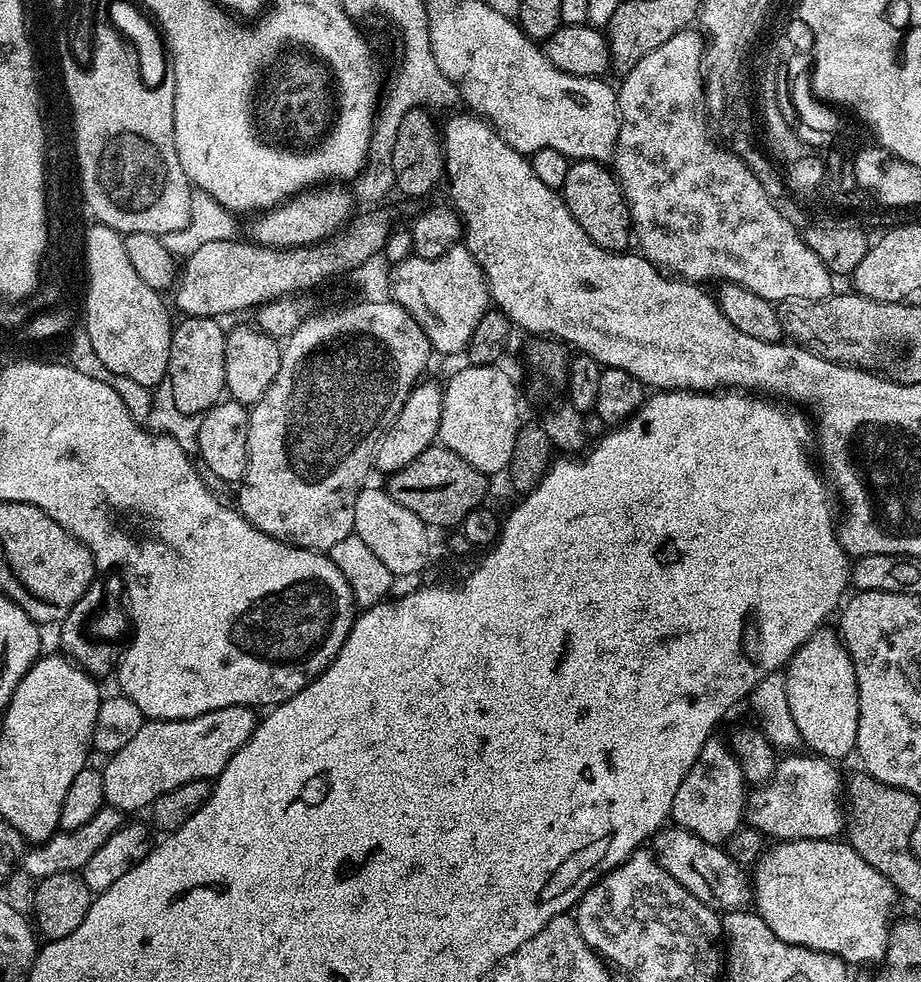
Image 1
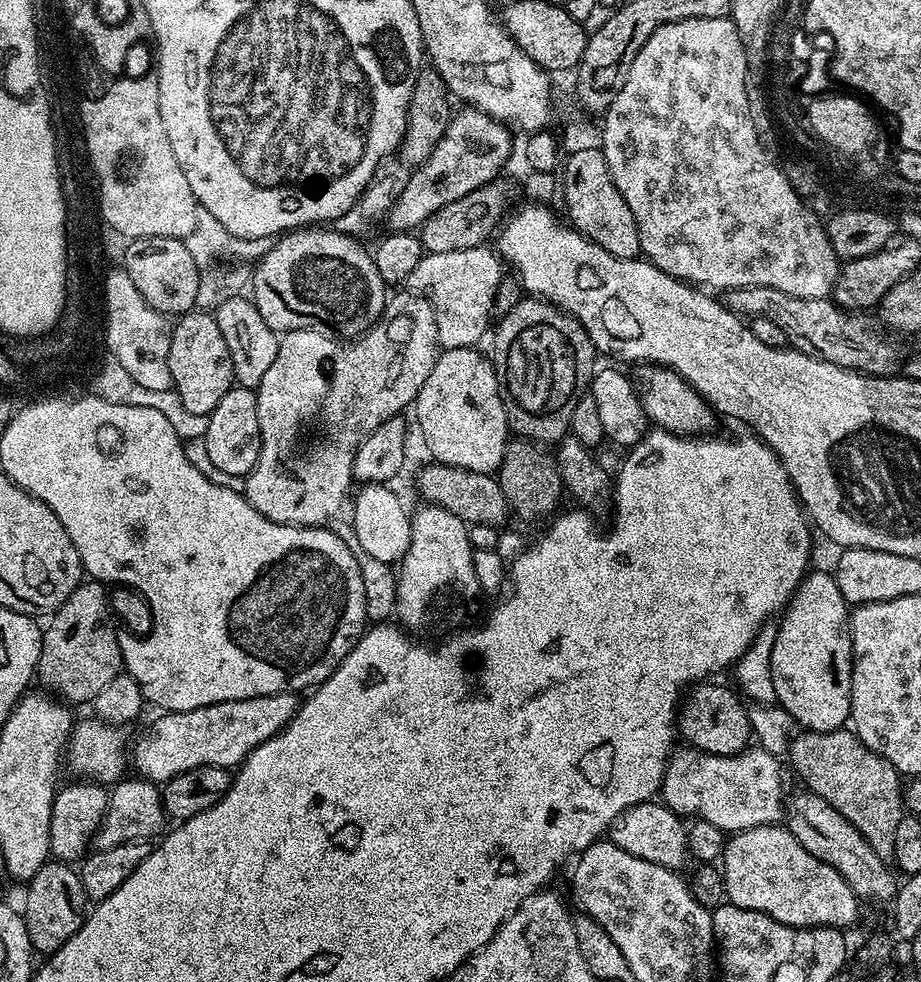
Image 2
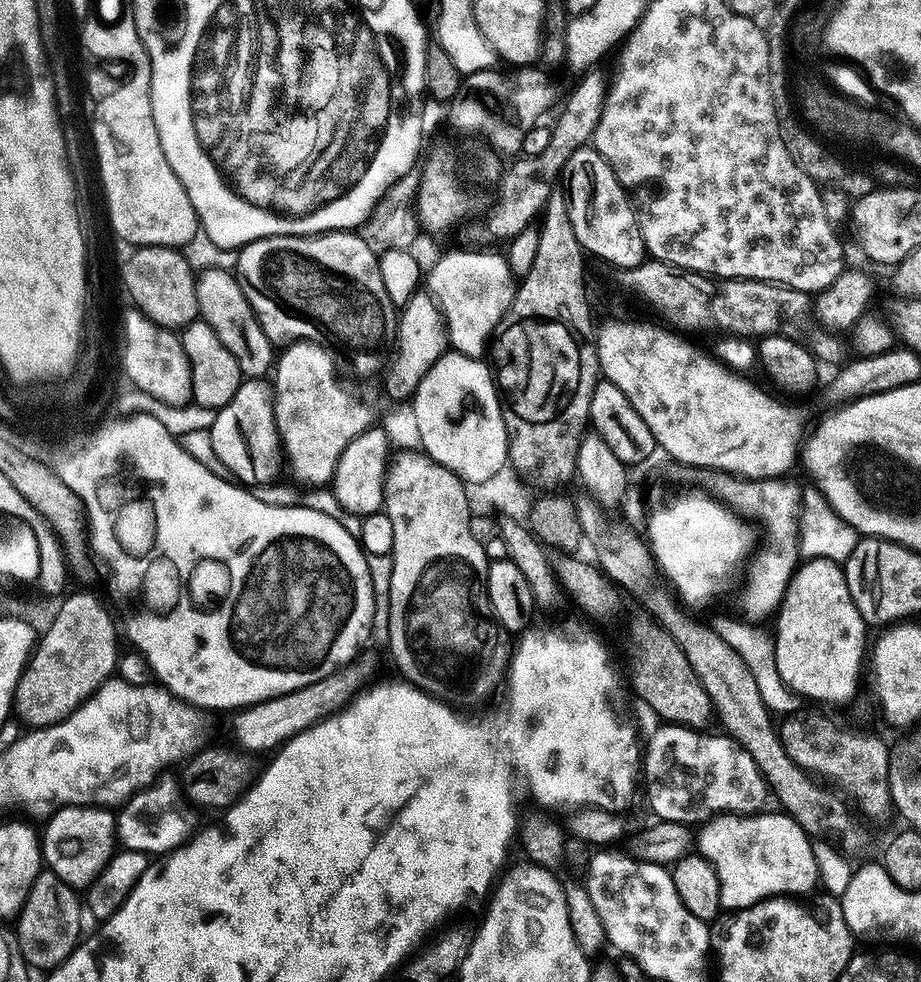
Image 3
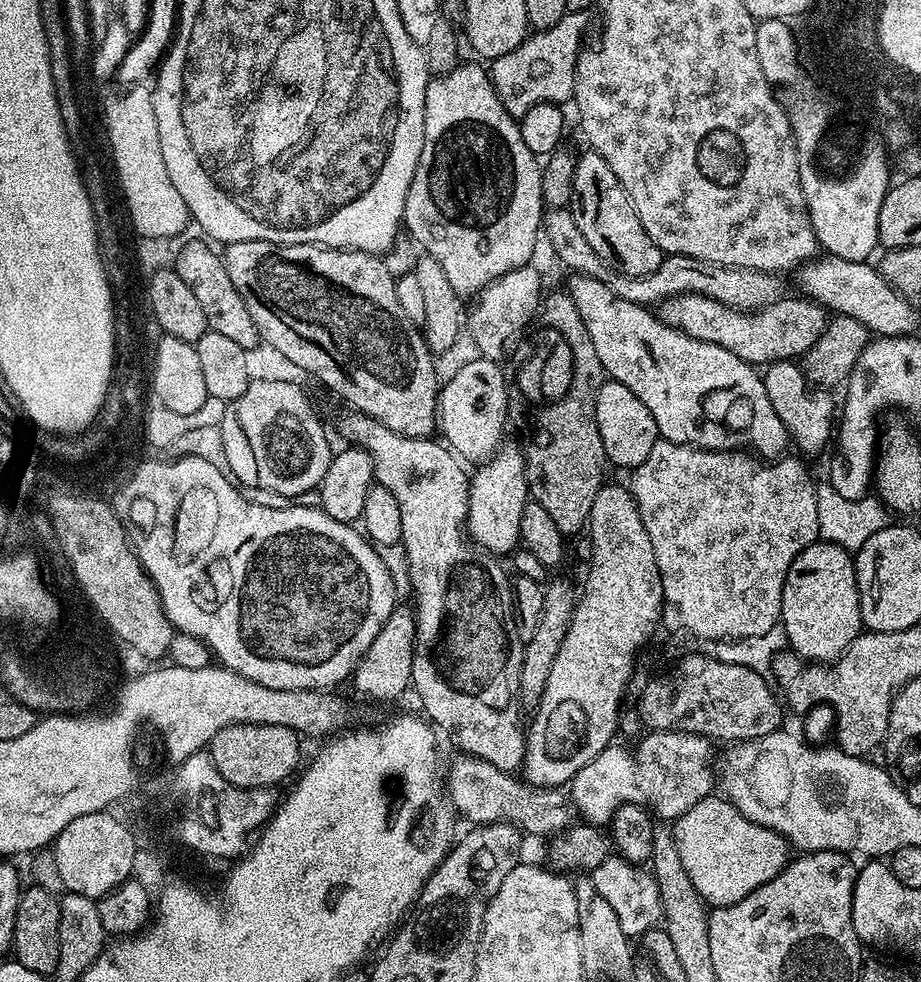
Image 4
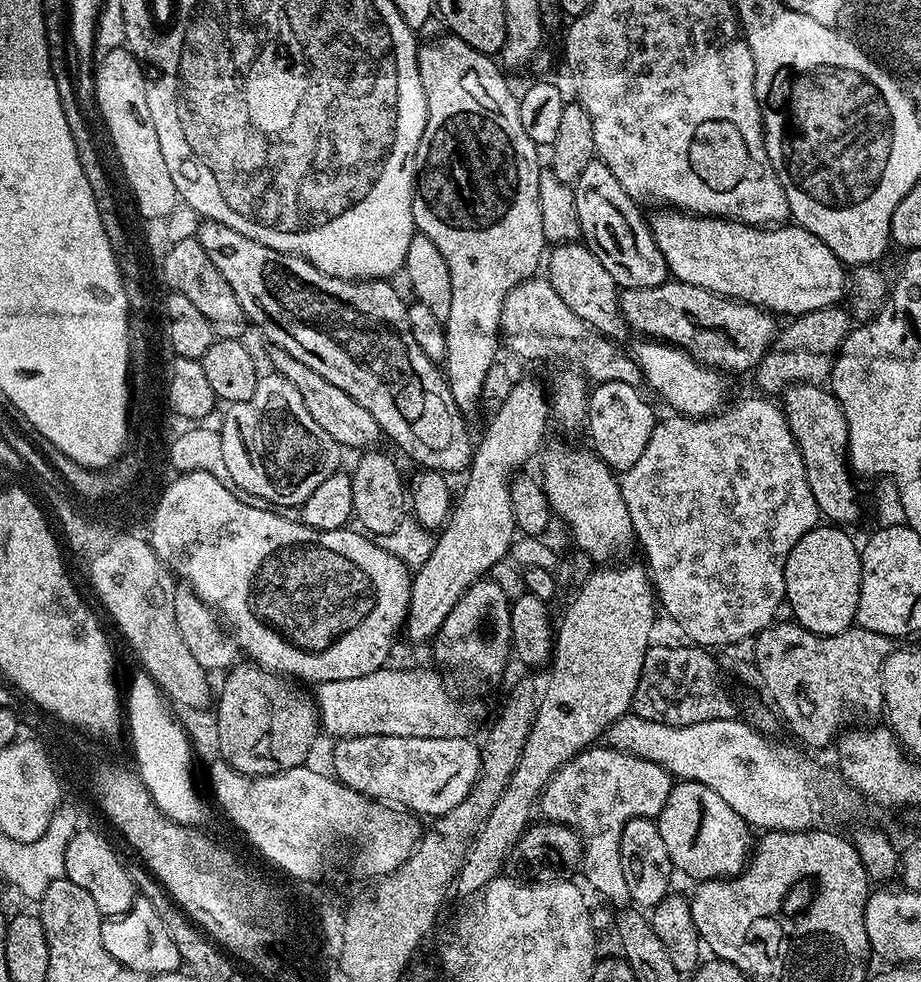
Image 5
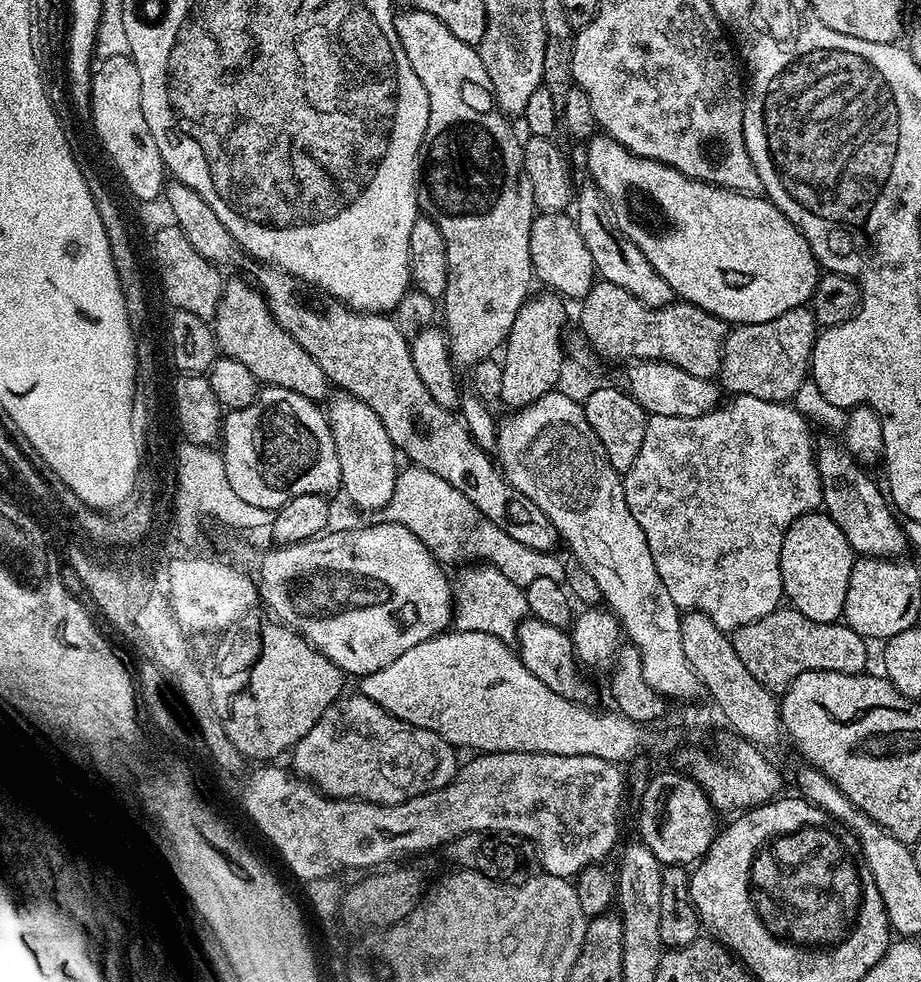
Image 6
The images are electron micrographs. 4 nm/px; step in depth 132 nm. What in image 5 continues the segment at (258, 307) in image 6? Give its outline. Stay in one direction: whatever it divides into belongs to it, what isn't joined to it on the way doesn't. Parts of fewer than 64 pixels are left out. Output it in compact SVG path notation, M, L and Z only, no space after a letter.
M273 347L271 351L271 371L277 376L286 378L296 387L298 394L302 394L302 402L306 402L306 410L310 410L310 418L314 418L314 422L318 422L318 426L322 426L322 430L326 430L326 434L330 434L330 438L334 438L336 444L345 449L360 447L363 449L365 446L375 445L372 443L376 439L381 439L380 427L378 422L374 422L370 410L362 410L362 406L358 406L358 402L354 402L354 398L350 398L346 390L338 390L338 386L326 382L322 374L314 374L310 366L302 366L302 362L286 354L286 350Z

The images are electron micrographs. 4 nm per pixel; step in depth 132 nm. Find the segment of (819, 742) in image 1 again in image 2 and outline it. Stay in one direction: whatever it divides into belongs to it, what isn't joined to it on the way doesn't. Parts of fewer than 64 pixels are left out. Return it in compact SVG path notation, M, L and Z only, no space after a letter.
M809 571L779 620L780 629L772 644L770 661L776 700L800 726L809 731L835 732L843 729L852 715L852 638L850 605L844 599L842 590L838 590L835 575Z

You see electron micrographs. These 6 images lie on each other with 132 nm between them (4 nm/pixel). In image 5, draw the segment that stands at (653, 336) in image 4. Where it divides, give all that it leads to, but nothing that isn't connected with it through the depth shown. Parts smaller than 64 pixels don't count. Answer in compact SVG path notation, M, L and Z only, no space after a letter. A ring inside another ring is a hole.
M583 243L555 245L547 253L546 268L547 264L547 281L574 314L611 341L620 342L624 335L629 335L630 329L624 323L623 314L620 313L618 285L614 282L614 278L610 278L610 274L606 274L606 266L602 266L602 262L598 262L598 258L594 258L594 254L584 247ZM644 338L639 342L641 344L630 348L631 355L641 368L647 386L649 384L672 407L673 413L703 418L721 411L725 403L723 402L725 377L717 369L700 364L689 352L674 348L671 344L657 342L651 338Z

